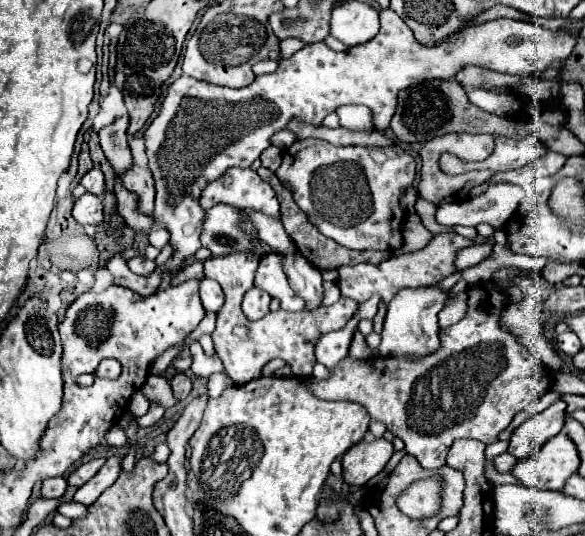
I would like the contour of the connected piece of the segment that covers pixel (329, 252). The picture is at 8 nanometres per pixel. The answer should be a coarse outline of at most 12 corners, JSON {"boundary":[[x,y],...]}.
{"boundary":[[275,172],[257,174],[273,186],[289,238],[319,270],[379,264],[391,252],[347,250],[311,226]]}

